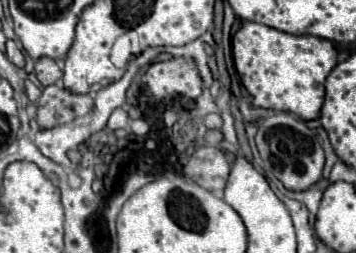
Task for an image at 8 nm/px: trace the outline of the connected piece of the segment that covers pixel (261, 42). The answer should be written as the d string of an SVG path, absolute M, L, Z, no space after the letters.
M241 21L231 47L237 75L251 95L251 107L287 111L301 121L319 119L325 99L325 79L339 57L333 41L315 35L289 35L255 21Z

